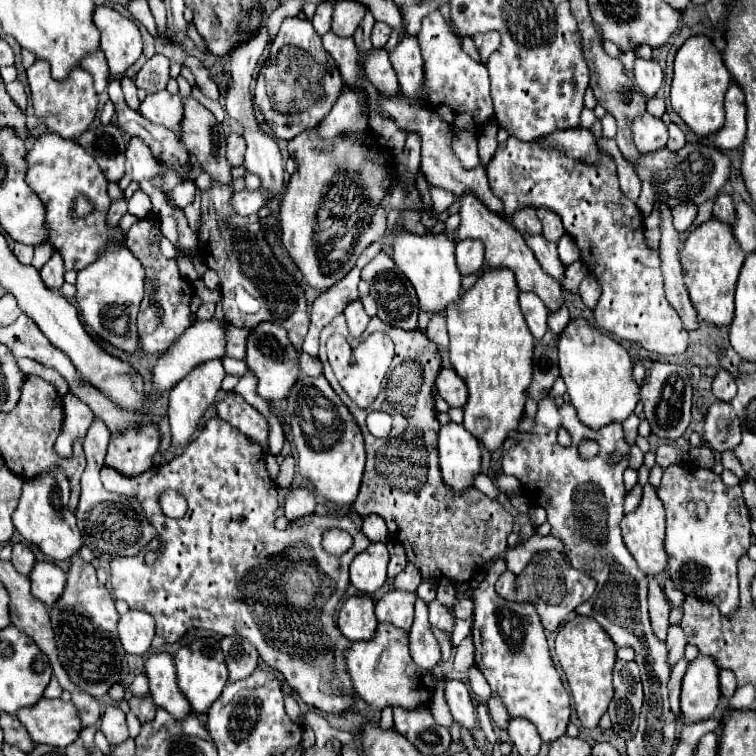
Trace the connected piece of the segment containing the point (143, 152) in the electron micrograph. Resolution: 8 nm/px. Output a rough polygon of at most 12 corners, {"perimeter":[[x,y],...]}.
{"perimeter":[[130,139],[126,175],[140,181],[162,181],[164,189],[180,183],[164,173],[148,145]]}

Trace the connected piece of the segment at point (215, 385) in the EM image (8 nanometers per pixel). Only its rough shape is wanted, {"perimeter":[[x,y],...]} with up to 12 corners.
{"perimeter":[[220,359],[194,367],[170,391],[172,449],[186,447],[218,403]]}

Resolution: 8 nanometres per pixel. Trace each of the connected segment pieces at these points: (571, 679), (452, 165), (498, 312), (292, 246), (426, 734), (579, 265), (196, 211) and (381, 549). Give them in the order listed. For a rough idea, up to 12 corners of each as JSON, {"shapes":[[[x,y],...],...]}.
{"shapes":[[[590,617],[556,635],[582,727],[612,699],[616,645]],[[404,95],[382,99],[382,113],[422,139],[422,171],[430,185],[454,195],[472,191],[504,215],[484,165],[461,166],[452,127]],[[510,269],[446,311],[464,425],[488,453],[520,427],[534,337]],[[288,141],[282,243],[324,293],[386,231],[386,155]],[[426,705],[394,707],[394,727],[422,755],[442,755],[448,729]],[[580,259],[566,267],[562,287],[576,293],[588,273]],[[201,197],[182,208],[188,225],[198,233],[201,225]],[[370,543],[350,565],[350,583],[376,593],[386,577],[388,549]]]}

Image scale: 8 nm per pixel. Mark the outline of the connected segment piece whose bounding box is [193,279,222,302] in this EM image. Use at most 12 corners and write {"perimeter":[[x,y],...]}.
{"perimeter":[[201,279],[193,282],[203,302],[222,300],[219,290],[209,290]]}

